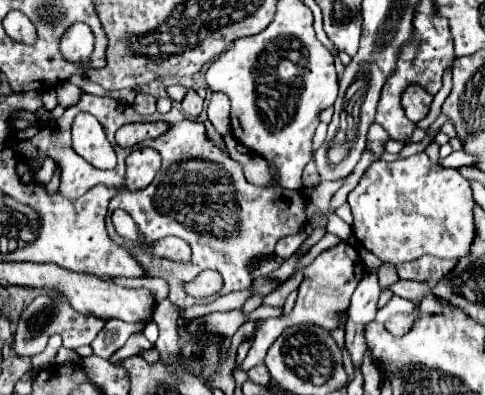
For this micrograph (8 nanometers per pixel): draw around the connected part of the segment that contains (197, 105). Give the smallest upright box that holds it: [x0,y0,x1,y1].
[181,89,203,117]

